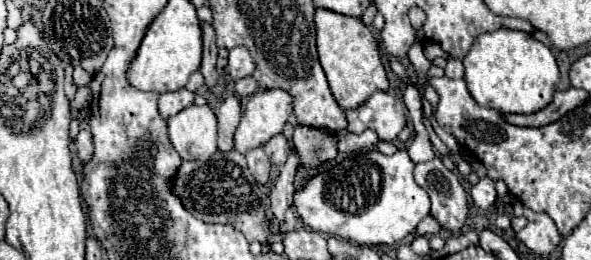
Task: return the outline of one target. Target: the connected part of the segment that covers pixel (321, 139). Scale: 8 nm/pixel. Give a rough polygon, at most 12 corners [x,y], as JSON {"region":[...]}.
{"region":[[296,126],[292,142],[302,166],[336,158],[336,138]]}

